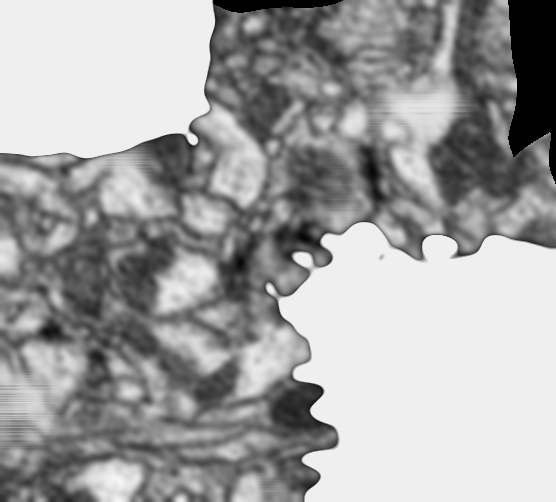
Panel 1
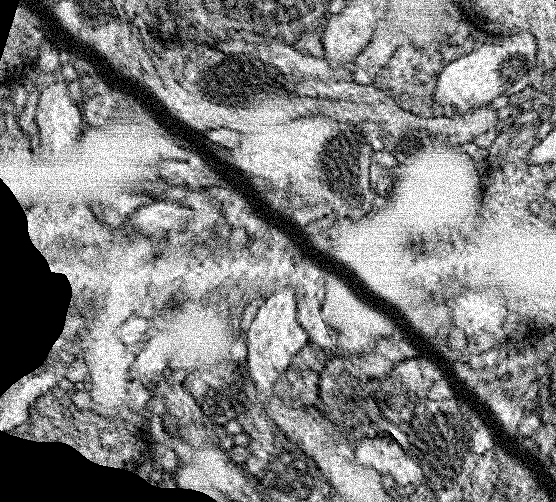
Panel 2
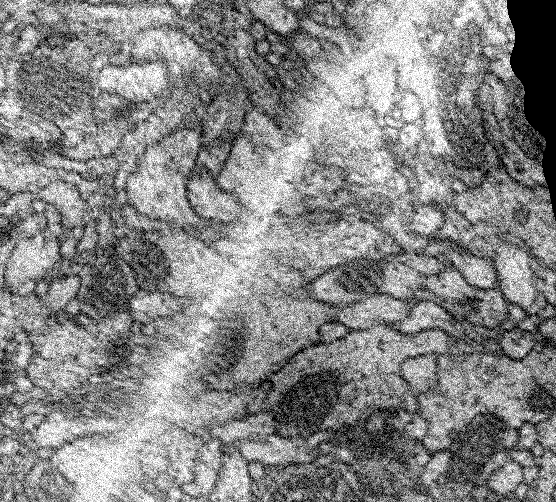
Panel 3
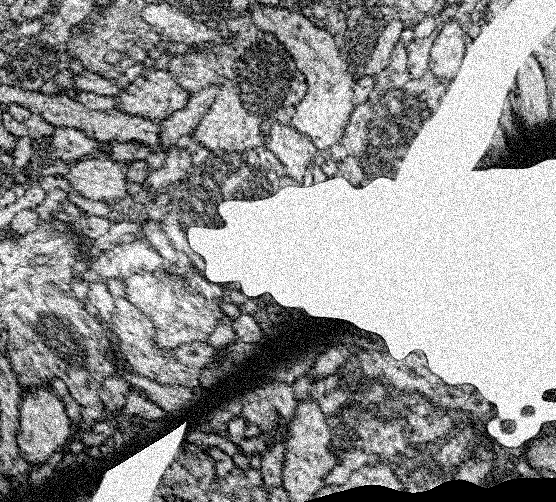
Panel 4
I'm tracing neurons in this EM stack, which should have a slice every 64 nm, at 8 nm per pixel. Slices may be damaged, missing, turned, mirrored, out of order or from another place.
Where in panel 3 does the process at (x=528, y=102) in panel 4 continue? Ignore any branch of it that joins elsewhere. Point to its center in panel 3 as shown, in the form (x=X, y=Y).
(x=411, y=108)

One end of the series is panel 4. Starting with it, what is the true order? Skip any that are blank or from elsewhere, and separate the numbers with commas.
4, 1, 2, 3

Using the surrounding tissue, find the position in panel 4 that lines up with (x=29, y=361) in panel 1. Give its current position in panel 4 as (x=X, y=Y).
(x=137, y=295)

